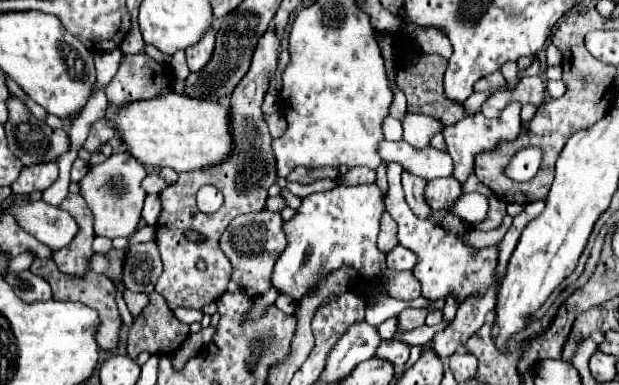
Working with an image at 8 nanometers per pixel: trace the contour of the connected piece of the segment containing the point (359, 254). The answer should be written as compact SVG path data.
M376 184L338 186L330 192L302 198L292 220L282 226L288 244L274 264L272 286L294 302L300 302L314 292L318 282L344 266L354 268L364 280L382 280L386 254L378 250L376 238L384 210L384 192Z

